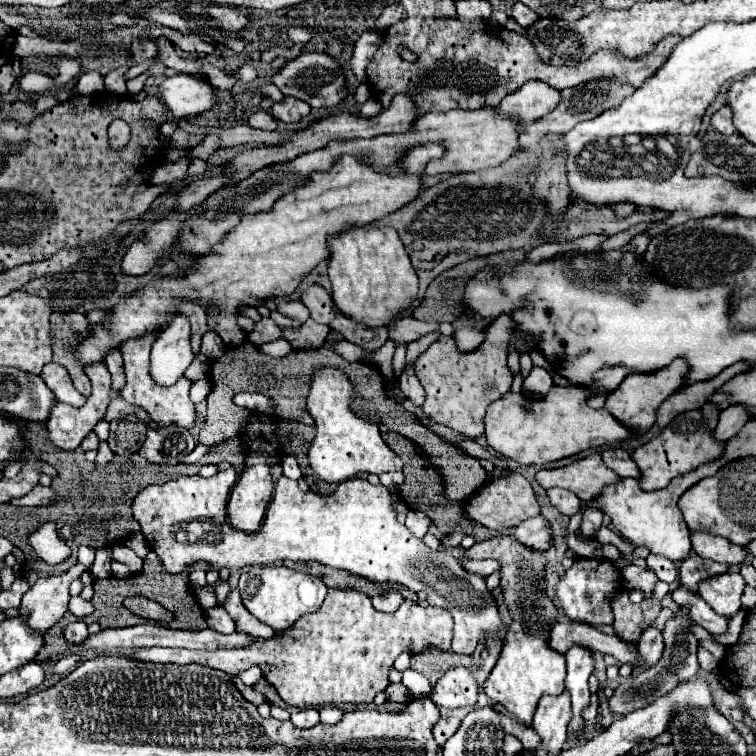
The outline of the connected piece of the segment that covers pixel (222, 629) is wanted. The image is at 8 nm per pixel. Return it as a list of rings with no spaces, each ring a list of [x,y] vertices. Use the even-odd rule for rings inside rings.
[[[224,607],[206,609],[206,623],[208,623],[208,629],[218,631],[218,633],[232,633],[234,631],[234,621],[228,617],[228,611]]]

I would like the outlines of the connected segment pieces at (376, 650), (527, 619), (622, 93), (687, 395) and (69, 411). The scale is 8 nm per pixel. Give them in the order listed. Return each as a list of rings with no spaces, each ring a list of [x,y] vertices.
[[[330,589],[322,607],[314,613],[300,617],[292,629],[274,635],[272,639],[260,639],[250,647],[238,649],[216,649],[216,651],[192,651],[192,649],[140,649],[130,659],[146,659],[152,663],[198,663],[212,669],[220,669],[228,675],[238,675],[252,665],[260,665],[264,679],[278,691],[278,695],[292,707],[318,707],[326,703],[372,703],[374,697],[390,685],[388,671],[392,669],[396,657],[406,651],[410,655],[418,655],[428,647],[438,647],[442,651],[450,649],[452,641],[452,627],[454,619],[446,609],[430,607],[430,605],[416,605],[412,601],[404,601],[398,611],[394,613],[380,613],[372,607],[370,597],[356,591],[356,589]]]
[[[492,537],[488,541],[474,543],[474,547],[464,553],[464,557],[470,559],[492,557],[500,563],[500,589],[504,595],[504,605],[510,607],[510,617],[512,617],[512,623],[502,635],[504,645],[500,657],[492,673],[484,681],[484,693],[496,703],[502,703],[506,711],[516,715],[522,723],[530,723],[538,699],[544,693],[560,695],[564,691],[564,677],[566,677],[564,655],[548,645],[550,629],[554,623],[558,623],[558,613],[560,613],[560,609],[552,603],[552,599],[548,599],[546,587],[542,587],[548,561],[540,551],[528,549],[514,537]]]
[[[596,79],[596,81],[590,81],[590,83],[582,83],[582,85],[574,87],[574,89],[566,89],[566,91],[562,91],[560,105],[550,115],[546,115],[546,117],[542,117],[542,119],[538,119],[538,121],[534,121],[534,123],[530,123],[530,125],[524,127],[524,133],[520,135],[520,145],[524,149],[530,149],[530,151],[540,149],[538,143],[540,143],[540,139],[542,139],[544,133],[566,133],[576,123],[594,119],[596,115],[600,115],[600,113],[604,113],[608,109],[618,107],[634,91],[636,91],[636,87],[632,87],[632,85],[620,85],[614,79]]]
[[[736,363],[736,365],[728,367],[728,369],[724,369],[716,379],[694,383],[694,385],[678,389],[674,395],[670,395],[666,399],[666,403],[662,403],[656,423],[660,427],[666,427],[676,413],[682,413],[682,411],[688,411],[688,409],[700,409],[706,403],[706,399],[712,395],[712,391],[720,389],[730,377],[746,371],[748,367],[750,367],[748,363]]]
[[[104,363],[92,365],[90,369],[86,369],[86,375],[92,381],[92,395],[90,395],[90,399],[80,409],[74,409],[72,405],[66,405],[66,403],[56,403],[52,407],[52,411],[50,411],[48,421],[46,421],[46,427],[50,431],[50,441],[56,447],[60,447],[60,449],[76,449],[76,447],[80,447],[84,437],[94,431],[96,423],[104,419],[106,407],[110,403],[110,385],[112,385],[112,379],[110,379],[108,369],[104,367]]]

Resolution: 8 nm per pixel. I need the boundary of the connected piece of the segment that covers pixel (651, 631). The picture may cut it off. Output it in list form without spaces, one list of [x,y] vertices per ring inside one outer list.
[[[648,627],[642,633],[640,641],[638,641],[638,651],[640,651],[642,659],[644,659],[644,665],[638,667],[638,673],[640,673],[644,669],[656,665],[658,659],[662,657],[662,651],[664,651],[664,637],[662,637],[662,633],[656,627]]]

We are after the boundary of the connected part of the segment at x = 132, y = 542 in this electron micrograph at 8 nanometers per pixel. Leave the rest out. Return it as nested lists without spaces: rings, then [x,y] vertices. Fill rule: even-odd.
[[[134,533],[132,539],[128,537],[128,539],[124,541],[124,545],[128,545],[140,559],[146,559],[148,553],[150,553],[150,547],[148,547],[148,543],[146,543],[146,539],[144,539],[142,533]]]

